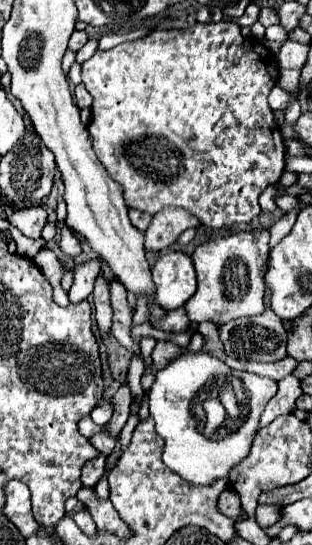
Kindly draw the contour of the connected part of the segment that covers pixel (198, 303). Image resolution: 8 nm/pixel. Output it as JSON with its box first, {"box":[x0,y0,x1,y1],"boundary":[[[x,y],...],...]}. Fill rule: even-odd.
{"box":[185,227,271,325],"boundary":[[[261,227],[261,229],[253,229],[253,231],[233,233],[229,237],[221,237],[221,239],[215,239],[215,241],[205,241],[195,249],[193,263],[195,263],[195,269],[197,269],[197,291],[185,303],[187,315],[193,323],[201,323],[201,321],[211,319],[211,321],[221,325],[221,323],[237,319],[237,317],[261,315],[265,311],[263,275],[267,271],[267,261],[269,261],[269,239],[271,239],[269,227]]]}

